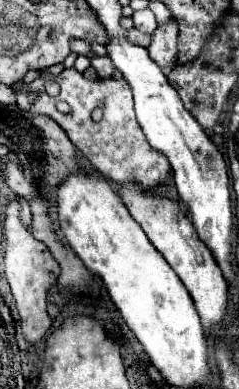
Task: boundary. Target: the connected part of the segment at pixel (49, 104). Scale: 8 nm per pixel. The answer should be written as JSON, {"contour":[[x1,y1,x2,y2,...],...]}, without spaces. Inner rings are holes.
{"contour":[[75,67,71,69,63,69,59,75,53,75,49,71,43,71,39,79,35,79,33,83,21,85,21,89,17,91,17,107,23,111,31,111,33,115,49,115,51,119,55,119,59,123,59,127,69,135,71,143,91,161,91,165,105,175,107,179,115,181,115,183,123,183,129,179,129,175,133,175,133,179,137,179,141,183,141,187,145,189,155,189,161,181,165,181,167,173,171,171,171,165,167,161,167,157,163,157,163,153,155,151,149,143,147,137,143,135,137,119,135,119,135,111,133,111,133,95,131,95,131,87,125,83,125,79,85,79,83,73,79,73],[55,81,61,87,61,93,57,97,51,97,45,93,45,83],[37,89,39,97,37,101,31,105,27,101,27,91],[57,101,67,101,71,105,71,115,63,115,55,109],[103,107,103,117,101,121,93,121,91,113,93,109]]}

